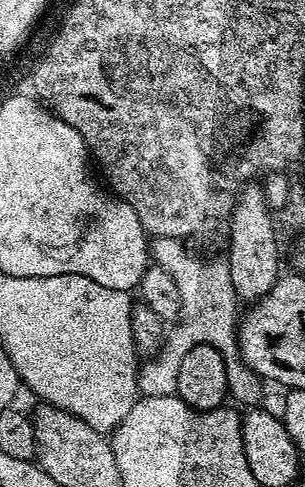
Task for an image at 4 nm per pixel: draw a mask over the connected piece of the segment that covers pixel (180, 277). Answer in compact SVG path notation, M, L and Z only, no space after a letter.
M153 239L150 244L151 259L168 274L180 293L181 312L178 321L168 331L166 342L155 357L149 357L139 369L138 389L142 396L168 397L175 395L179 386L180 365L194 345L208 345L224 358L226 388L229 397L246 408L259 407L266 401L267 385L261 376L244 362L239 354L237 323L240 319L240 301L232 285L231 271L225 261L206 260L191 247L178 240Z

